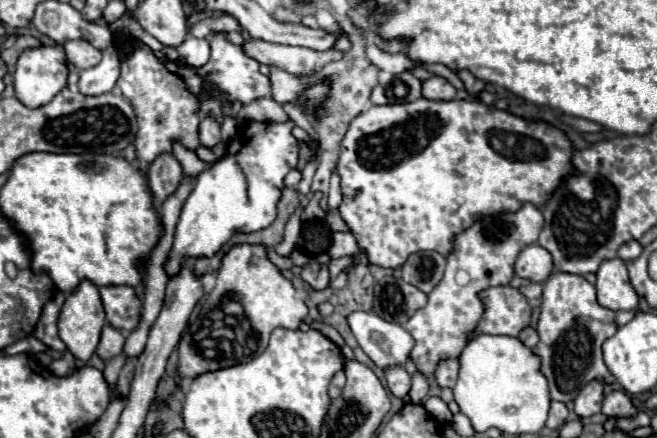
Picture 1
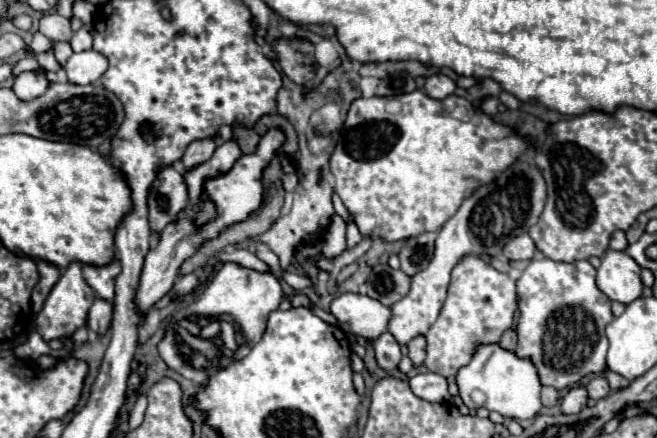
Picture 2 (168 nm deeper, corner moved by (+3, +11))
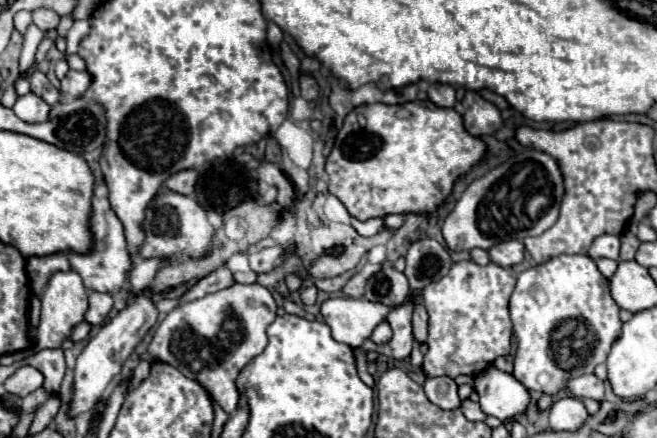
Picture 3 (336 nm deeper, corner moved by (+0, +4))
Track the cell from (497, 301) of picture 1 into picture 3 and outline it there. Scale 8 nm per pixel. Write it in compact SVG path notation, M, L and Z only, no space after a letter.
M459 261L451 271L423 289L423 303L429 313L429 351L423 371L427 377L479 375L501 355L511 351L513 325L509 317L509 297L515 289L515 277L501 265L485 267L473 261Z

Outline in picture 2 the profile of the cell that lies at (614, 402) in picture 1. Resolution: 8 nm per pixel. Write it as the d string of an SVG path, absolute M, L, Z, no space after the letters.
M596 376L586 384L586 390L588 390L592 400L602 400L602 398L606 398L610 394L610 384L606 382L604 376Z

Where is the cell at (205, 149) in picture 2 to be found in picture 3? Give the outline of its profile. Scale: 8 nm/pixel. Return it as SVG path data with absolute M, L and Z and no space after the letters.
M179 171L171 175L171 179L167 179L165 185L175 193L191 195L195 189L195 181L197 181L197 171Z

